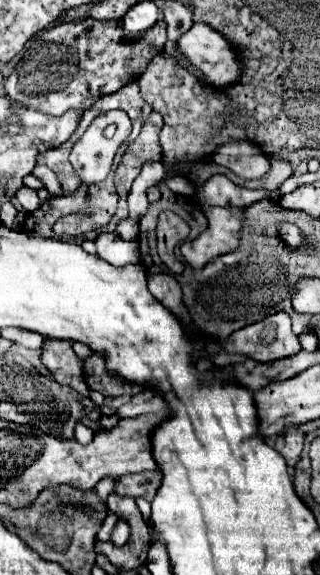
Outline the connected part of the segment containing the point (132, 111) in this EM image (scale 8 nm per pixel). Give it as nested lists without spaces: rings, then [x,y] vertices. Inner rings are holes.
[[[136,81],[128,83],[124,89],[120,89],[120,93],[114,93],[112,97],[106,97],[106,103],[102,101],[100,107],[102,107],[102,111],[108,111],[108,109],[122,109],[122,111],[126,111],[128,117],[132,119],[132,133],[130,133],[132,139],[140,133],[140,127],[144,125],[146,117],[152,113],[152,107],[146,105],[146,101],[140,97]],[[108,101],[114,101],[114,103],[108,103]]]

